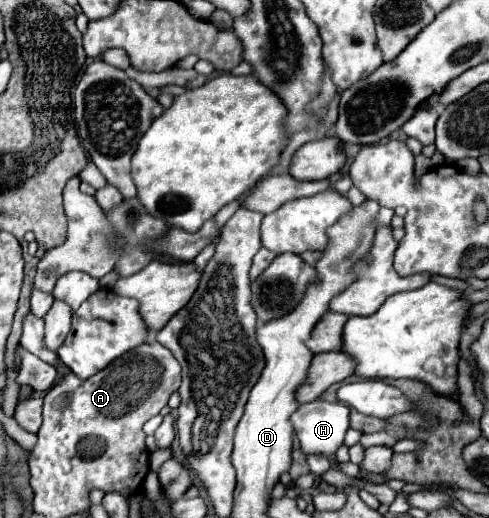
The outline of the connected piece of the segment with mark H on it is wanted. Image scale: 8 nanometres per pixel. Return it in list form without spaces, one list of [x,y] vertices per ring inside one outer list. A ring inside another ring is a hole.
[[[314,400],[302,404],[294,416],[292,424],[304,454],[334,454],[348,430],[348,406],[342,402]]]

